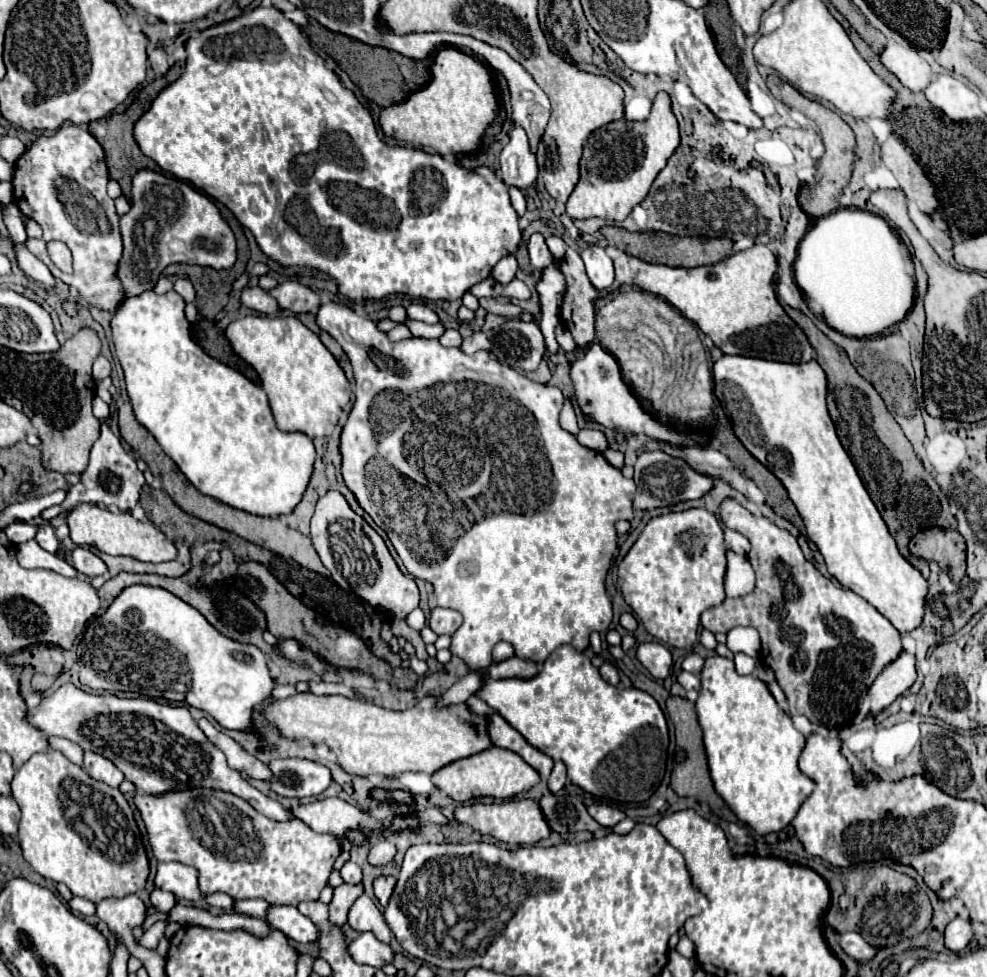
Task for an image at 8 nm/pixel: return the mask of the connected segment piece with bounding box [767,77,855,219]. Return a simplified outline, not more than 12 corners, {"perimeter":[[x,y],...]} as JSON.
{"perimeter":[[779,77],[775,97],[813,119],[825,155],[797,199],[811,217],[839,209],[849,183],[855,135],[825,105]]}

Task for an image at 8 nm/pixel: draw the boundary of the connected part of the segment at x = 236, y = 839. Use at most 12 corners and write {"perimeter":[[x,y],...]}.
{"perimeter":[[215,789],[135,795],[159,861],[317,901],[341,841]]}

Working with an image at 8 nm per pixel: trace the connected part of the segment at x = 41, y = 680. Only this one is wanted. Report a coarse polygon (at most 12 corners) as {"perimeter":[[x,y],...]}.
{"perimeter":[[36,674],[31,680],[38,692],[49,689],[55,681],[53,676]]}

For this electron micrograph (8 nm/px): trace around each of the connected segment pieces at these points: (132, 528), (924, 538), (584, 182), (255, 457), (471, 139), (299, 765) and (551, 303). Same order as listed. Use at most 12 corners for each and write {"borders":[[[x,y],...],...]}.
{"borders":[[[91,503],[67,513],[71,541],[151,563],[177,555],[153,523]],[[929,527],[909,551],[935,561],[953,583],[965,575],[965,539]],[[667,93],[583,145],[571,219],[623,221],[679,145]],[[175,291],[111,319],[137,421],[201,493],[291,513],[313,441],[193,343]],[[445,47],[383,109],[391,139],[475,153],[499,101],[487,67]],[[273,759],[269,787],[279,797],[315,797],[329,769],[309,759]],[[555,265],[541,271],[535,289],[539,327],[547,349],[557,353],[559,323],[565,277]]]}

